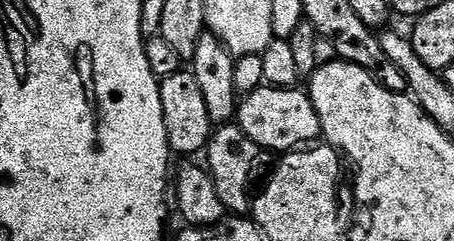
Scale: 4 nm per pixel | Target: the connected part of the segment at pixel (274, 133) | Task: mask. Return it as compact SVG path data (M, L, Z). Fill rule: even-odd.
M263 84L262 88L241 98L236 124L242 128L244 135L248 135L248 139L258 144L259 150L275 149L278 155L285 155L322 137L320 119L316 115L316 107L310 102L310 94L300 90L298 87L275 89L273 85Z

